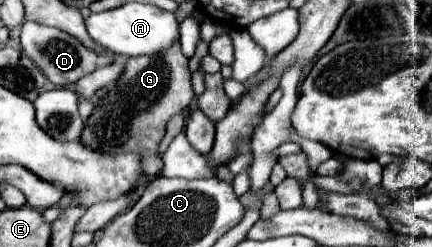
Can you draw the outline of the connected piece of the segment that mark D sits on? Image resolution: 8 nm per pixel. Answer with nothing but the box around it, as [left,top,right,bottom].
[20,21,114,87]

